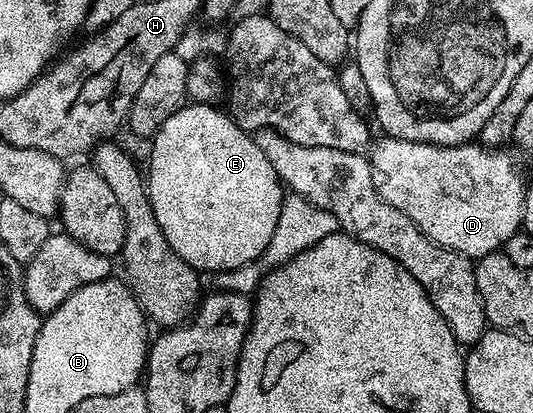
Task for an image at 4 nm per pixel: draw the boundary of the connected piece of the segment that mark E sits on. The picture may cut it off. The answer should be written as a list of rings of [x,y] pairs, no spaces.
[[[188,103],[162,123],[150,144],[152,158],[148,169],[146,165],[148,198],[162,235],[166,235],[166,243],[174,247],[176,254],[191,269],[210,275],[258,260],[274,234],[286,189],[274,167],[270,167],[270,159],[262,155],[255,136],[235,125],[227,112],[215,104]]]

